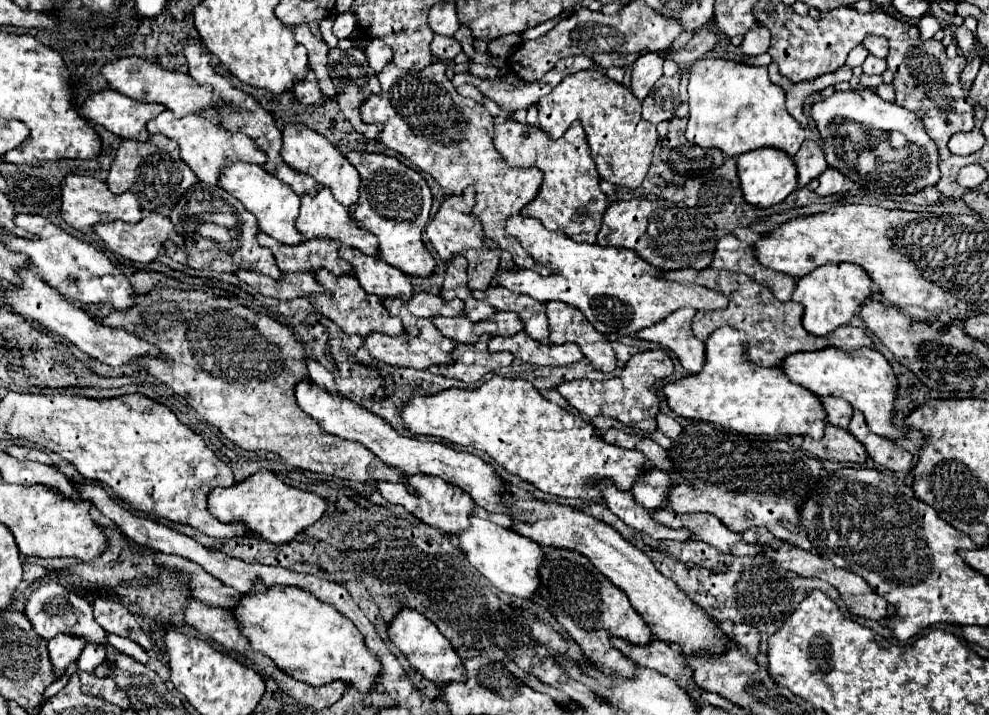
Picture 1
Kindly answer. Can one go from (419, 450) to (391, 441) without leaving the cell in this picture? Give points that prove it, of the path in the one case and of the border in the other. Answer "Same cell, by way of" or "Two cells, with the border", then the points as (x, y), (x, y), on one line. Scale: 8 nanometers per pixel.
Same cell, by way of (405, 447)

